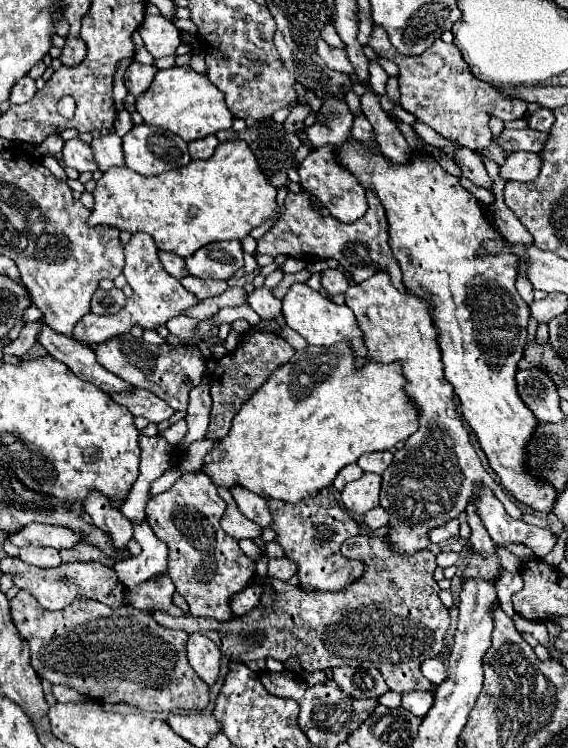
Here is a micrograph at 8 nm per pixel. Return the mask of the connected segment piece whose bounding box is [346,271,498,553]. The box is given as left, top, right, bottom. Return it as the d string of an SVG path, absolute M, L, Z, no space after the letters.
M378 271L370 279L366 279L360 285L352 285L346 291L346 305L354 311L360 329L364 331L364 343L368 347L368 355L376 361L402 361L402 371L404 377L408 377L408 391L420 405L420 429L408 437L404 447L394 453L394 461L388 465L388 469L382 473L382 491L380 491L380 505L388 509L390 513L390 543L396 553L416 553L428 547L428 529L444 525L448 519L458 517L470 497L476 481L486 481L490 487L498 487L494 479L486 473L482 467L470 439L468 431L462 427L460 415L456 411L454 403L454 389L446 381L444 371L442 371L442 351L438 345L438 329L432 317L432 303L426 303L418 295L414 295L410 289L398 291L392 281L388 271Z

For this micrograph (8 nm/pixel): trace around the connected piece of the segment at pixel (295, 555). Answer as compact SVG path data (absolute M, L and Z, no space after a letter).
M322 489L316 497L302 499L298 503L286 503L280 499L266 499L272 513L270 529L276 533L276 543L284 549L284 555L298 565L298 587L304 591L342 591L356 583L364 575L364 563L348 559L340 553L342 543L348 537L360 535L360 523L350 517L338 505L336 497Z

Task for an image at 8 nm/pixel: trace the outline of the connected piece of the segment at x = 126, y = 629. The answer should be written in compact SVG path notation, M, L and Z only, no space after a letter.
M20 589L18 595L10 601L10 615L12 621L18 625L22 637L30 645L38 677L50 681L52 685L68 685L98 703L122 701L142 711L158 713L170 713L176 709L202 709L208 703L208 685L196 675L186 659L188 633L162 627L148 611L136 611L128 605L120 609L110 609L100 601L88 597L78 597L72 601L72 605L60 611L48 611L30 591Z

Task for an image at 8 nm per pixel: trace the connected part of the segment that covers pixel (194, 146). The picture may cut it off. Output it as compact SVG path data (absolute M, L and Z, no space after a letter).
M208 135L204 139L196 139L196 141L188 143L188 151L190 151L192 159L208 159L214 153L216 145L218 145L216 135Z

